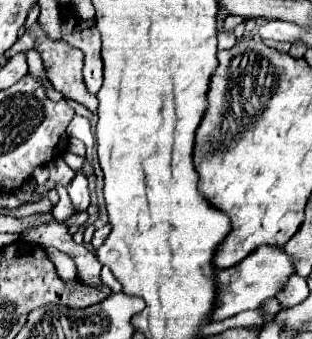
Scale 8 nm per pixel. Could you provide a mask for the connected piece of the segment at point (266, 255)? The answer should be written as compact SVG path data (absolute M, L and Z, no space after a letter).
M263 245L255 249L251 255L247 255L241 263L217 271L217 309L213 313L213 321L221 321L227 317L233 317L241 311L255 309L263 305L265 301L277 297L279 291L283 291L289 277L295 273L295 257L291 257L283 247Z

